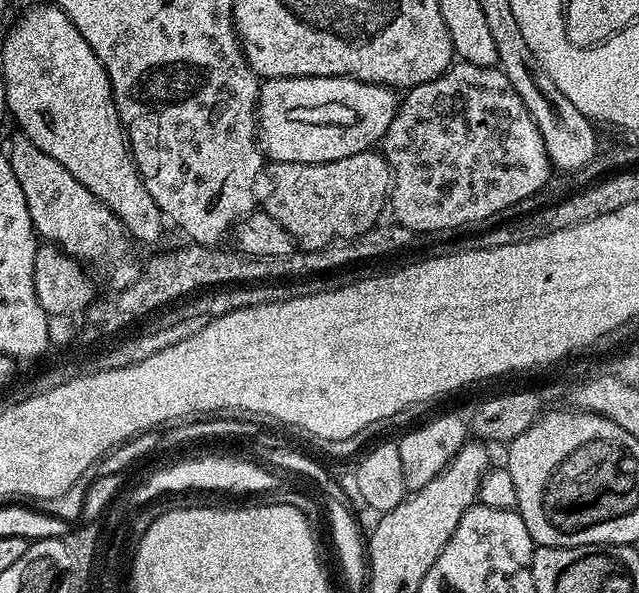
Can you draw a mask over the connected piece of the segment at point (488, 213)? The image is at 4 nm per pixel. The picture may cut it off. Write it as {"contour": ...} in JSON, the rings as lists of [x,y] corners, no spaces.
{"contour":[[[455,62],[451,64],[448,71],[440,74],[436,79],[409,89],[401,97],[398,113],[392,118],[392,126],[388,126],[386,137],[380,142],[380,151],[386,157],[392,177],[388,197],[389,211],[394,211],[393,219],[405,226],[411,234],[418,234],[418,232],[450,232],[453,228],[466,230],[469,229],[466,228],[469,224],[483,223],[482,225],[485,225],[490,222],[485,222],[485,220],[492,219],[497,212],[506,212],[509,208],[516,207],[521,200],[536,195],[549,182],[550,172],[552,173],[548,150],[544,150],[544,138],[540,138],[540,130],[536,130],[536,122],[532,122],[532,114],[528,114],[524,102],[520,102],[520,94],[516,94],[516,90],[512,90],[512,82],[508,82],[508,78],[502,73],[502,69],[497,66],[485,68],[484,66],[472,66],[471,64]]]}

